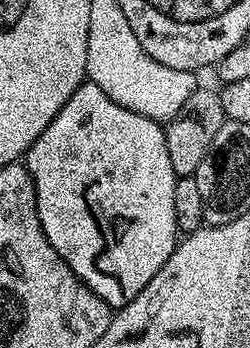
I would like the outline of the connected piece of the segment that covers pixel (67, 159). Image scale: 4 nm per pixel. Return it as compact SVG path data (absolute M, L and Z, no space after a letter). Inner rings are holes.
M83 83L74 92L72 99L68 99L68 103L64 103L64 107L60 107L56 119L52 119L52 123L48 123L44 135L40 135L40 139L36 139L36 143L32 143L32 147L25 155L24 164L26 170L32 175L38 218L48 243L52 243L52 247L64 259L64 263L68 263L70 270L100 299L104 299L104 303L108 303L111 310L123 309L128 302L136 299L136 295L140 295L140 291L144 291L144 287L148 287L148 283L152 283L152 279L160 271L160 267L164 267L164 263L168 263L172 251L180 240L172 196L179 177L172 171L172 163L168 160L165 128L159 122L148 119L136 111L128 111L128 107L120 107L120 103L108 99L108 95L104 95L104 91L100 91L100 87L96 87L93 83Z

